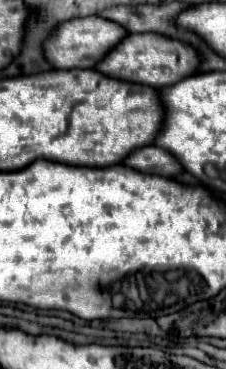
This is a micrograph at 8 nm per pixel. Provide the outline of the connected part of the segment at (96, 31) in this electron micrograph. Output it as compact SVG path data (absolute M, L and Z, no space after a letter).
M83 17L63 23L57 33L45 43L45 55L55 69L89 69L103 61L103 57L113 51L113 47L117 47L119 41L123 41L127 35L127 29L115 21L103 17Z

